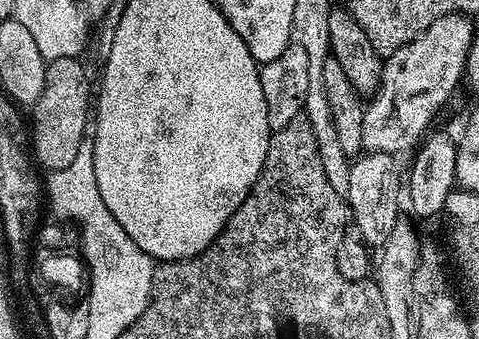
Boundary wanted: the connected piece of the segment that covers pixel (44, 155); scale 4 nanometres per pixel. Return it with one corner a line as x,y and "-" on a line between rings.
65,57
47,64
46,86
40,99
32,106
34,113
32,157
43,170
46,168
46,171
53,171
68,167
68,163
76,159
80,143
87,140
88,118
92,113
92,85
90,89
90,81
86,78
86,69
82,63
79,58

